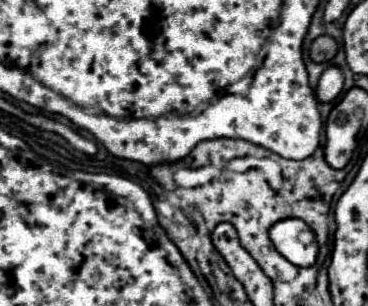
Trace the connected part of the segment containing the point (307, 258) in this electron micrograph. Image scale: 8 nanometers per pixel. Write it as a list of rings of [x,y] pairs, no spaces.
[[[298,218],[280,220],[270,228],[274,248],[294,266],[310,268],[318,256],[318,242],[310,226]]]

